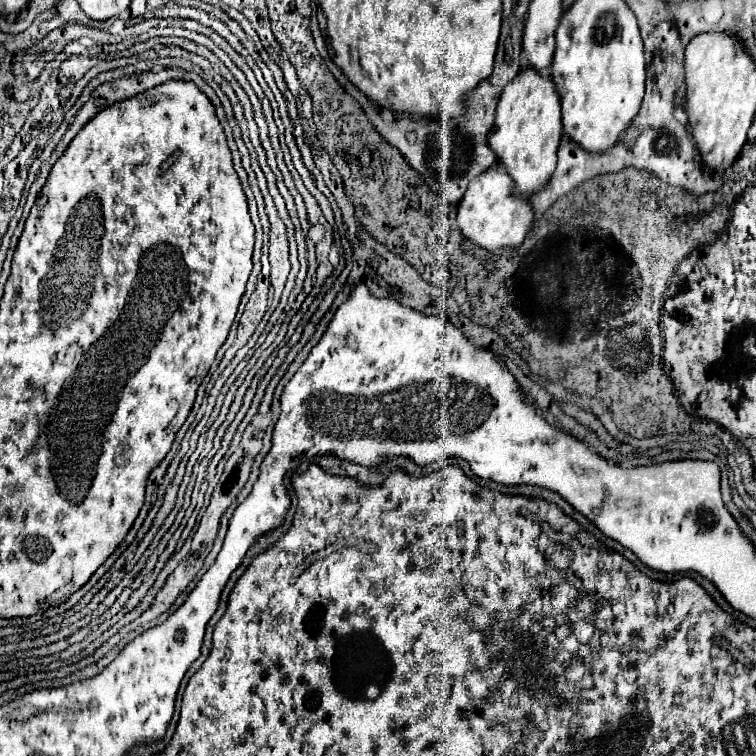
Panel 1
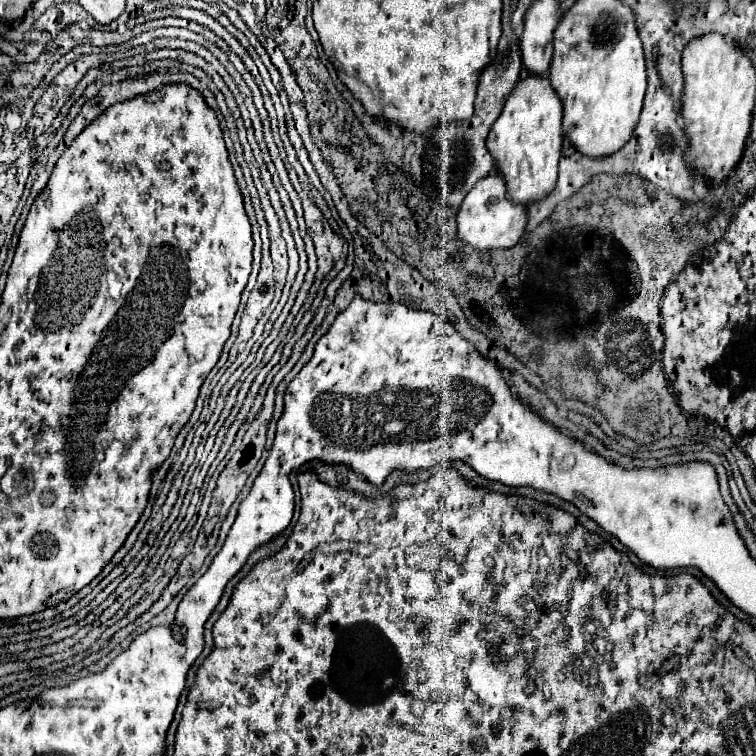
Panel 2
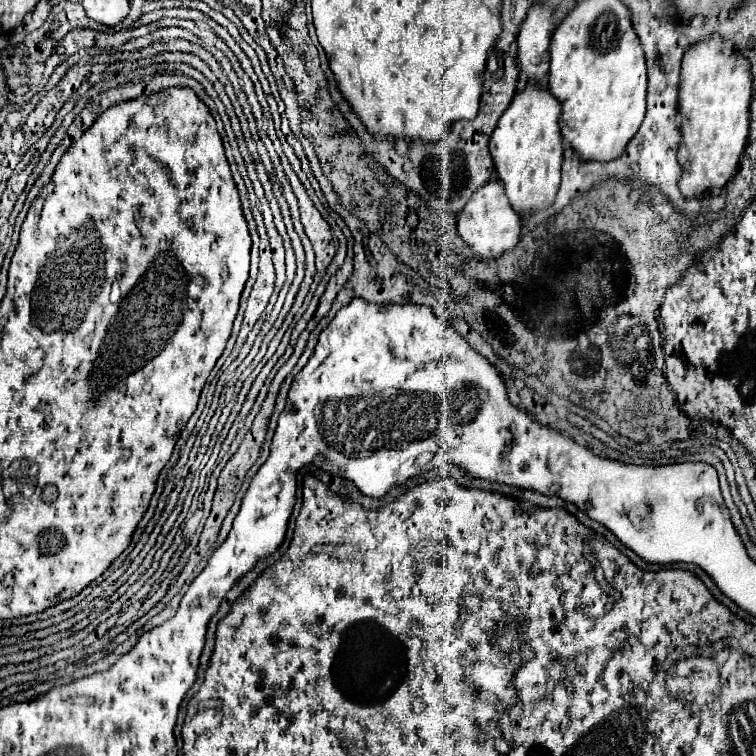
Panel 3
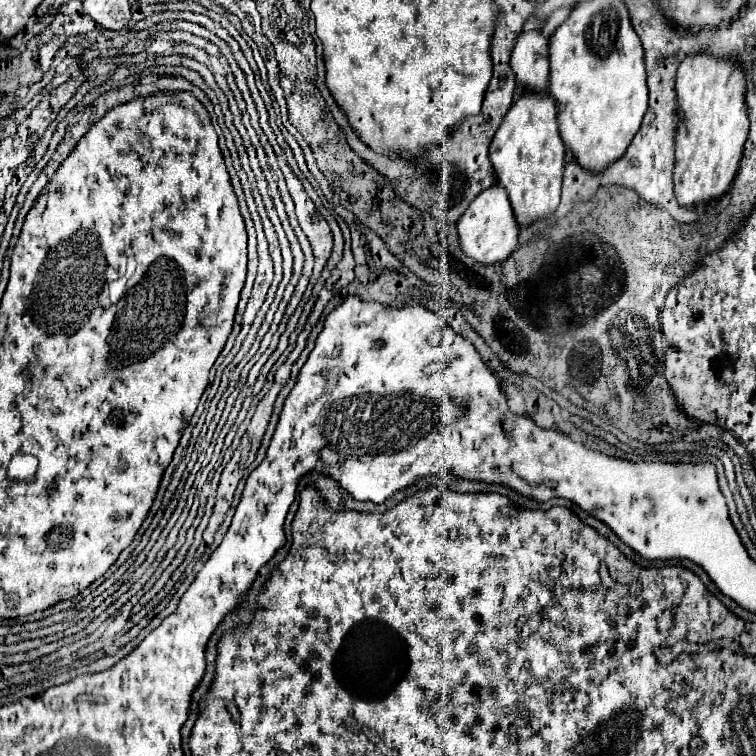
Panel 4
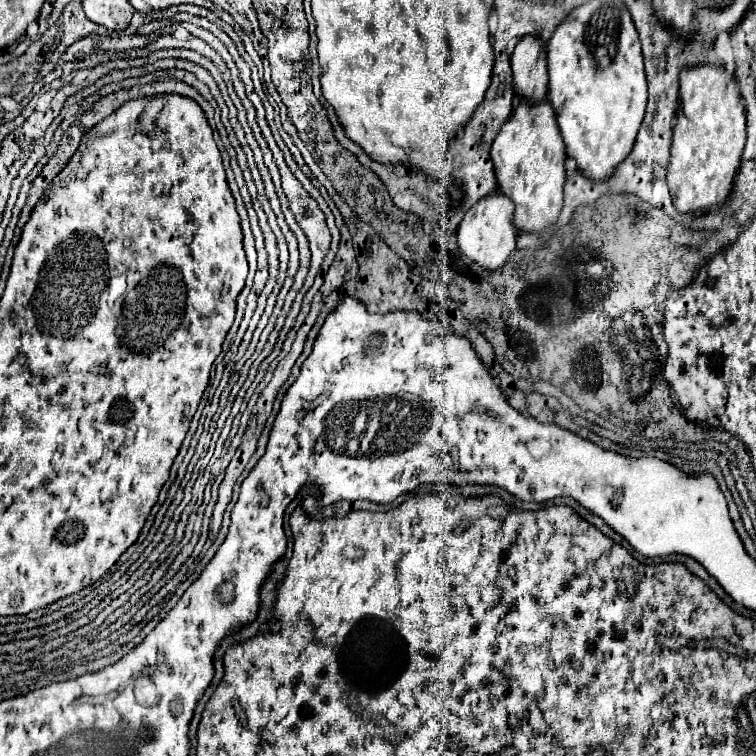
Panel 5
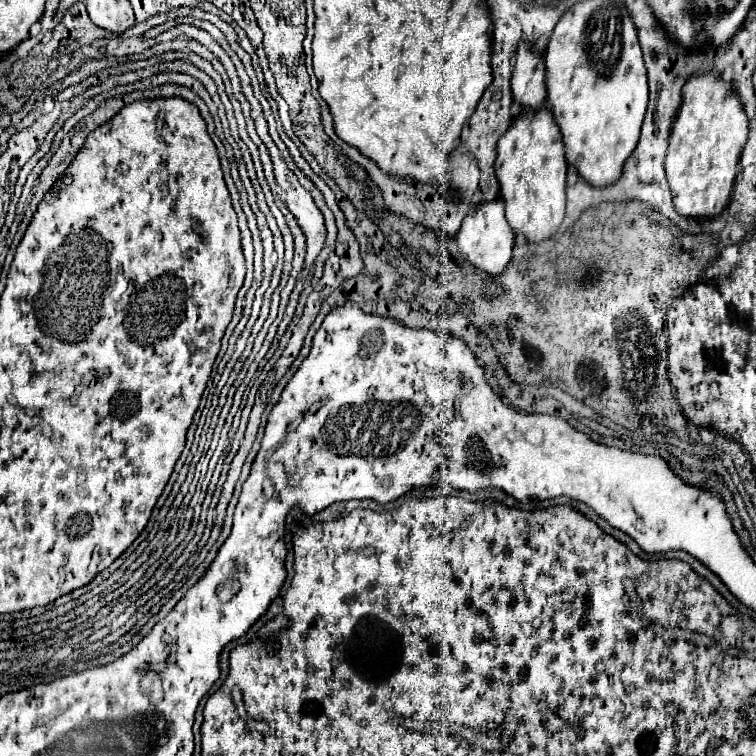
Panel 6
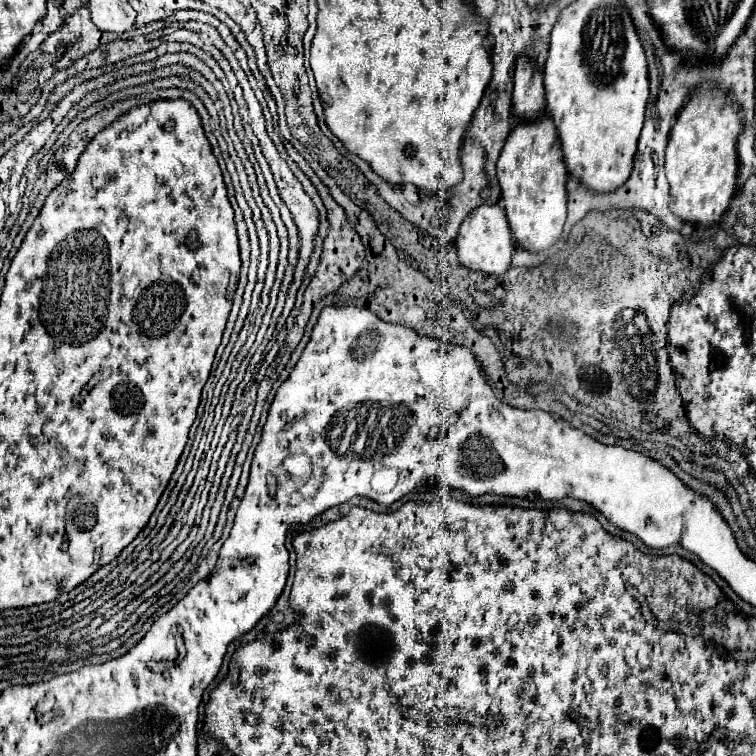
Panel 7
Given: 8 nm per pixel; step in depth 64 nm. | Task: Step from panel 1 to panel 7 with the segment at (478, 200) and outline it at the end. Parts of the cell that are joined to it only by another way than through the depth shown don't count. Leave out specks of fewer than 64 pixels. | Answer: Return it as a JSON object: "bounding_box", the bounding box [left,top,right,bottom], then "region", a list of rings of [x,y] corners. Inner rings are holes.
{"bounding_box":[456,204,512,276],"region":[[[482,204],[480,208],[472,210],[466,220],[462,222],[458,236],[456,236],[456,252],[458,252],[458,262],[466,266],[472,272],[480,272],[486,276],[500,276],[510,268],[510,258],[512,258],[512,238],[510,238],[510,228],[506,222],[506,214],[502,204]]]}

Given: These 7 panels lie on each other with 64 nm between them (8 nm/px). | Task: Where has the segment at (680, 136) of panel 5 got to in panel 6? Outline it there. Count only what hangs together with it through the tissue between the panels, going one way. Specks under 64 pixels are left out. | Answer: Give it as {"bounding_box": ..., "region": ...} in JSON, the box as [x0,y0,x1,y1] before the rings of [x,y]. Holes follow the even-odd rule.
{"bounding_box":[666,72,748,218],"region":[[[706,72],[692,76],[684,86],[682,106],[672,126],[666,152],[666,178],[672,190],[674,210],[686,218],[716,218],[730,200],[736,180],[738,158],[748,138],[748,120],[732,86],[720,76]]]}

